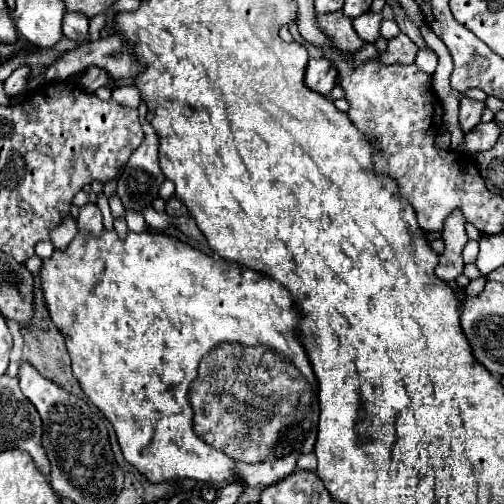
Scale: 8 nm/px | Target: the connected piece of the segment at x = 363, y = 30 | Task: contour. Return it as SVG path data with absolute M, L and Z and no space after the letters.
M368 11L368 13L364 13L364 15L354 19L354 29L366 43L374 43L378 39L378 35L380 35L378 33L380 23L382 23L382 15Z

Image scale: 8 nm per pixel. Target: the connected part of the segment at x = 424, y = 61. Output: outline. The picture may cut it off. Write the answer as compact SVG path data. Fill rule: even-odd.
M422 49L422 53L416 55L416 65L426 71L426 73L434 73L436 71L436 65L438 65L438 55L430 49Z

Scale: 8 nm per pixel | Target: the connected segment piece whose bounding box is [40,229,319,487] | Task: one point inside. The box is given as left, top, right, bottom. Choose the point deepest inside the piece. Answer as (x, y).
(137, 314)

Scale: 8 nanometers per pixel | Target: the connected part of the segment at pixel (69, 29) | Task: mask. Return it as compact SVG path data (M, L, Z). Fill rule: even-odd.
M64 13L62 21L62 33L64 37L72 41L86 41L88 37L88 17L84 13Z

